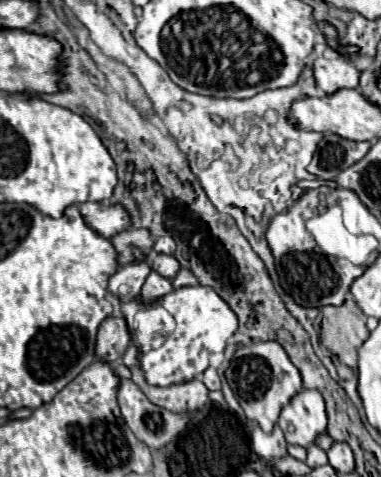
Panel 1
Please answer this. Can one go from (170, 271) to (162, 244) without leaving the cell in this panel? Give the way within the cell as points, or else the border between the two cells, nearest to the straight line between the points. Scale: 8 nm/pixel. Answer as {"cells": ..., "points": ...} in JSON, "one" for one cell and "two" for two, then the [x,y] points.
{"cells":"two","points":[[153,253],[175,255]]}

